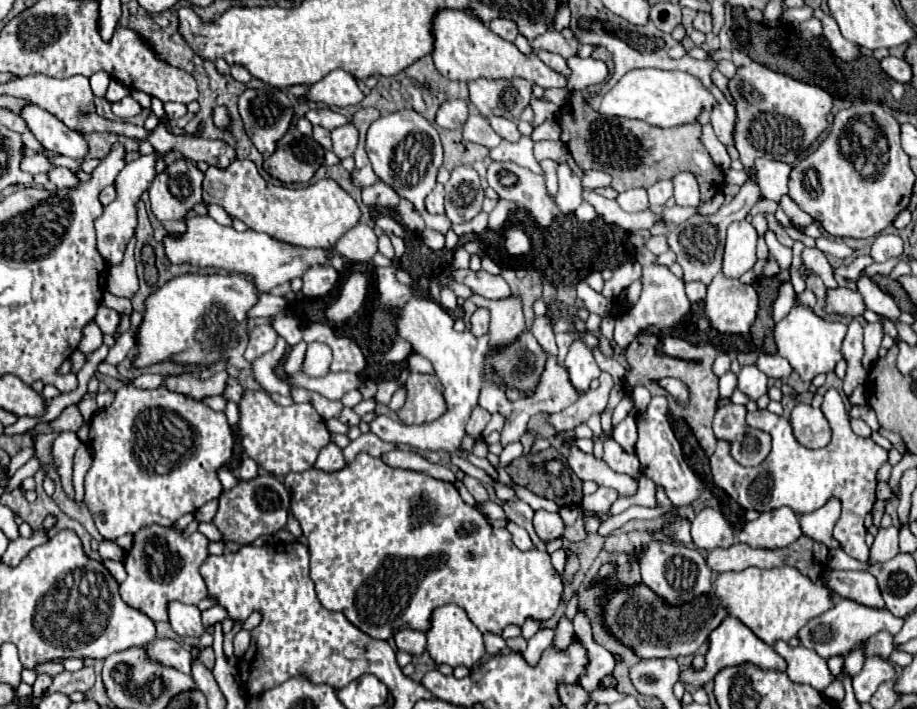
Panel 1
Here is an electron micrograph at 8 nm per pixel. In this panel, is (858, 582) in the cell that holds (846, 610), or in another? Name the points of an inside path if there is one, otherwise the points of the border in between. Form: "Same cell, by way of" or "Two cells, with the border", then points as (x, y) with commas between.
Two cells, with the border (839, 599), (851, 599), (856, 603), (860, 603), (860, 605), (865, 605), (866, 607), (876, 609), (885, 608)

